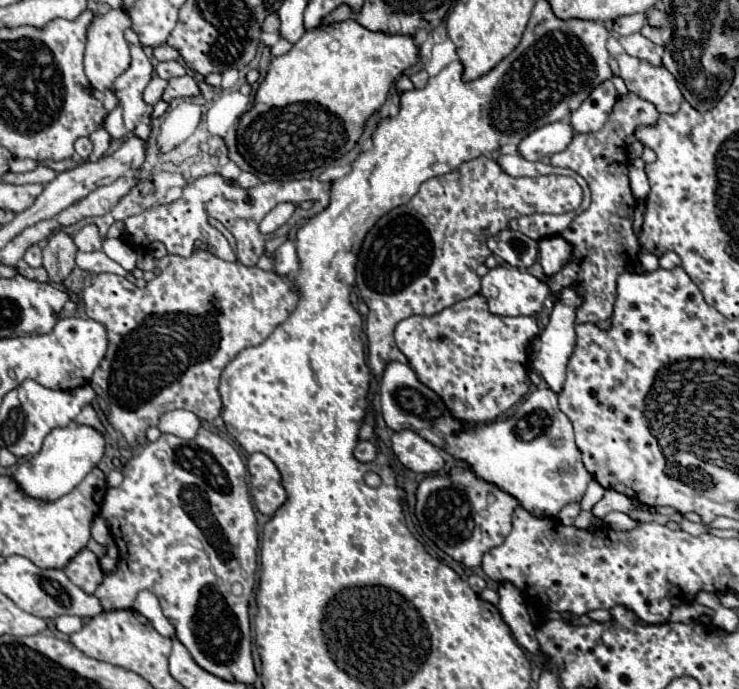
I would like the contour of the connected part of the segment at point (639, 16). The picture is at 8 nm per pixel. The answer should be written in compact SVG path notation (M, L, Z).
M635 13L635 15L627 15L627 17L619 17L615 21L613 31L617 35L633 35L637 31L641 31L641 27L647 23L647 17L643 13Z

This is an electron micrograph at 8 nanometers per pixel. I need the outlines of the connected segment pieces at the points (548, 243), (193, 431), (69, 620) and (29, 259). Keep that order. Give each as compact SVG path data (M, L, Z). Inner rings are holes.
M549 237L545 241L539 241L540 264L545 271L545 275L553 275L569 261L569 245L565 245L565 239Z
M177 409L177 411L163 413L157 427L161 429L161 433L171 433L181 439L193 439L197 435L197 429L201 427L201 423L195 413Z
M61 615L57 617L57 629L65 635L71 635L75 633L77 629L83 627L83 619L81 617L75 617L75 615Z
M31 245L27 251L25 251L25 263L29 267L41 267L41 247L39 245Z

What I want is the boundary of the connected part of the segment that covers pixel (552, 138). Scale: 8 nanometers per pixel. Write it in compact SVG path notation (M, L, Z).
M567 121L549 123L541 129L535 129L521 141L519 153L529 161L541 161L545 157L551 157L555 153L561 153L567 149L567 145L573 141L573 127Z

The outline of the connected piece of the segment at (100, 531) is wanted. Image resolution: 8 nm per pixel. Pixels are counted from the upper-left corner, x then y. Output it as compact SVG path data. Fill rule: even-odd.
M97 515L93 519L93 523L91 523L91 537L97 543L101 543L103 547L113 543L113 537L111 537L111 531L109 531L109 523L107 523L107 519L103 515Z

